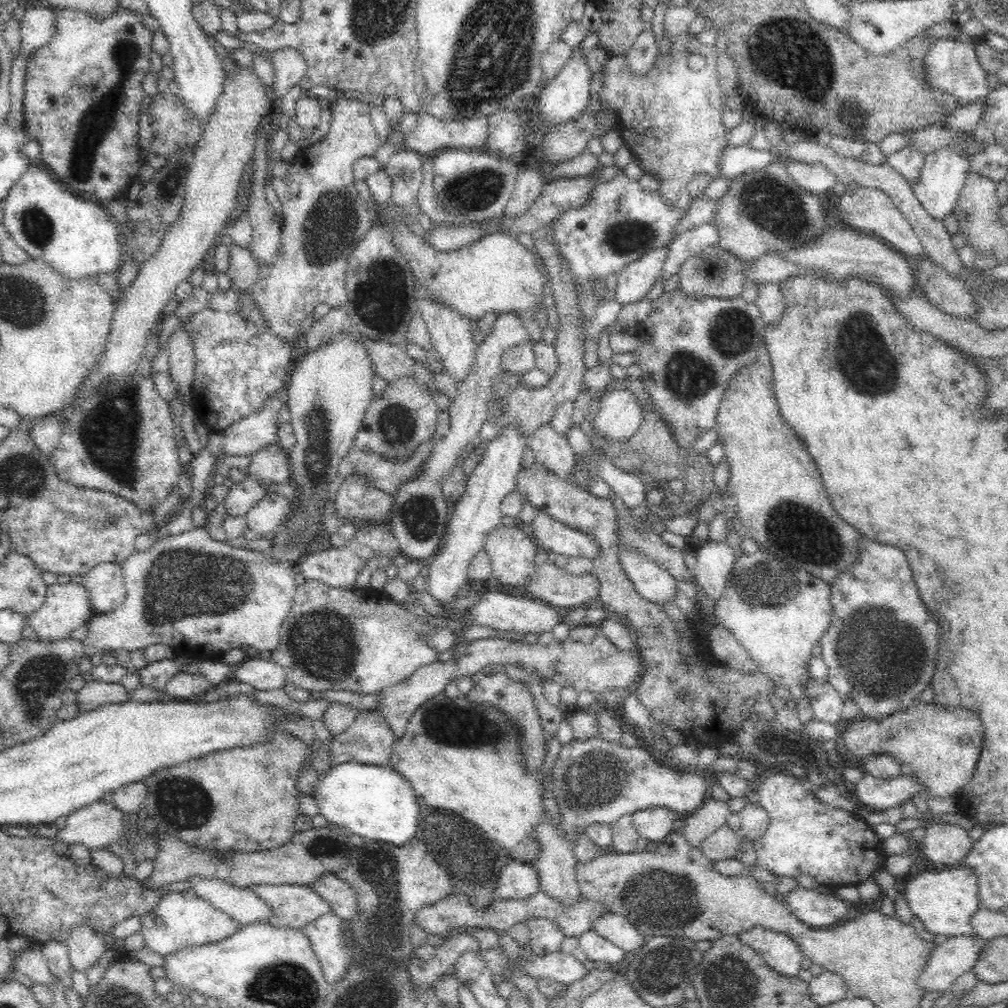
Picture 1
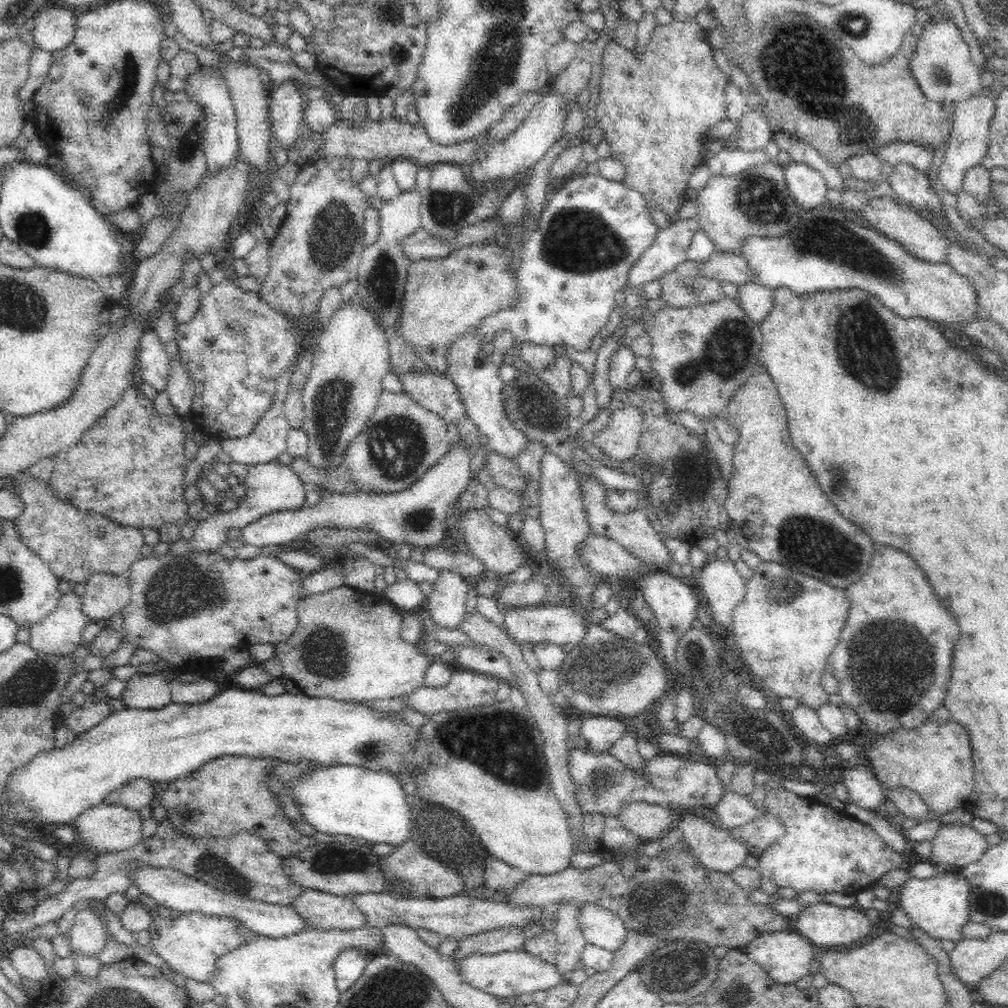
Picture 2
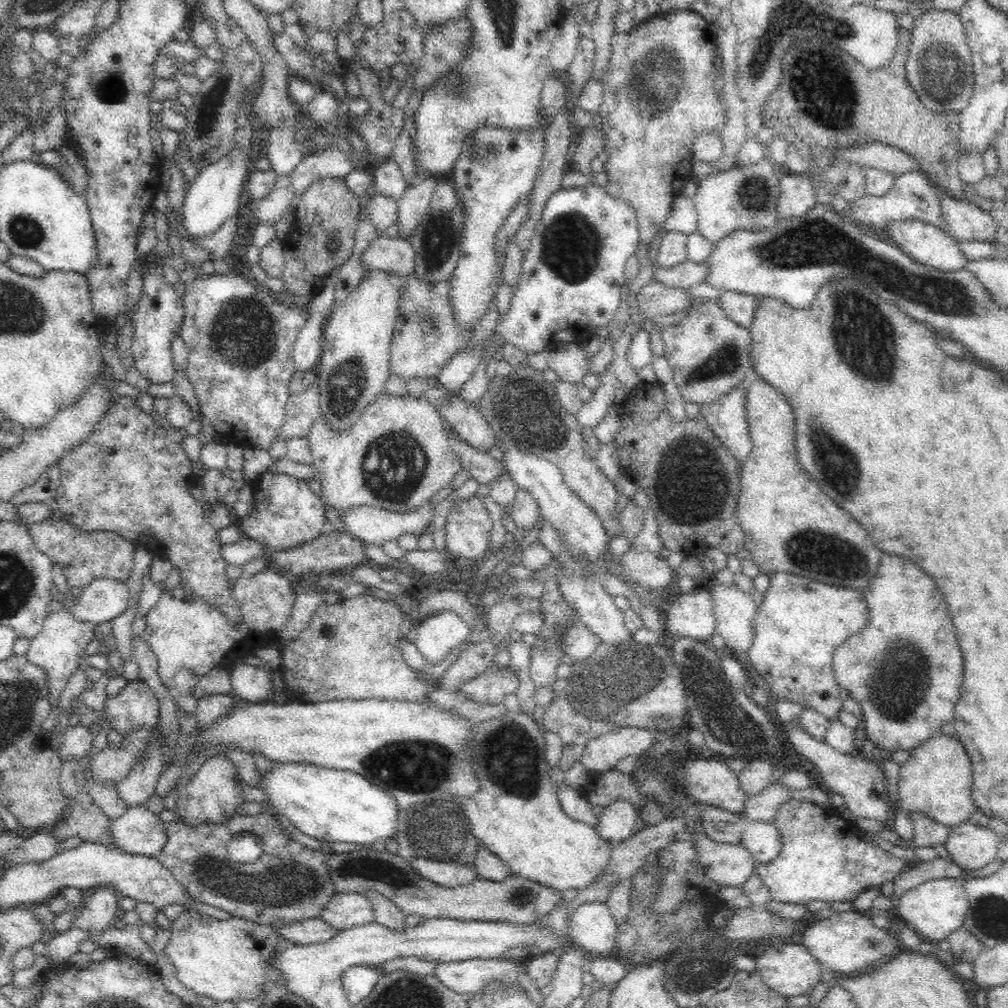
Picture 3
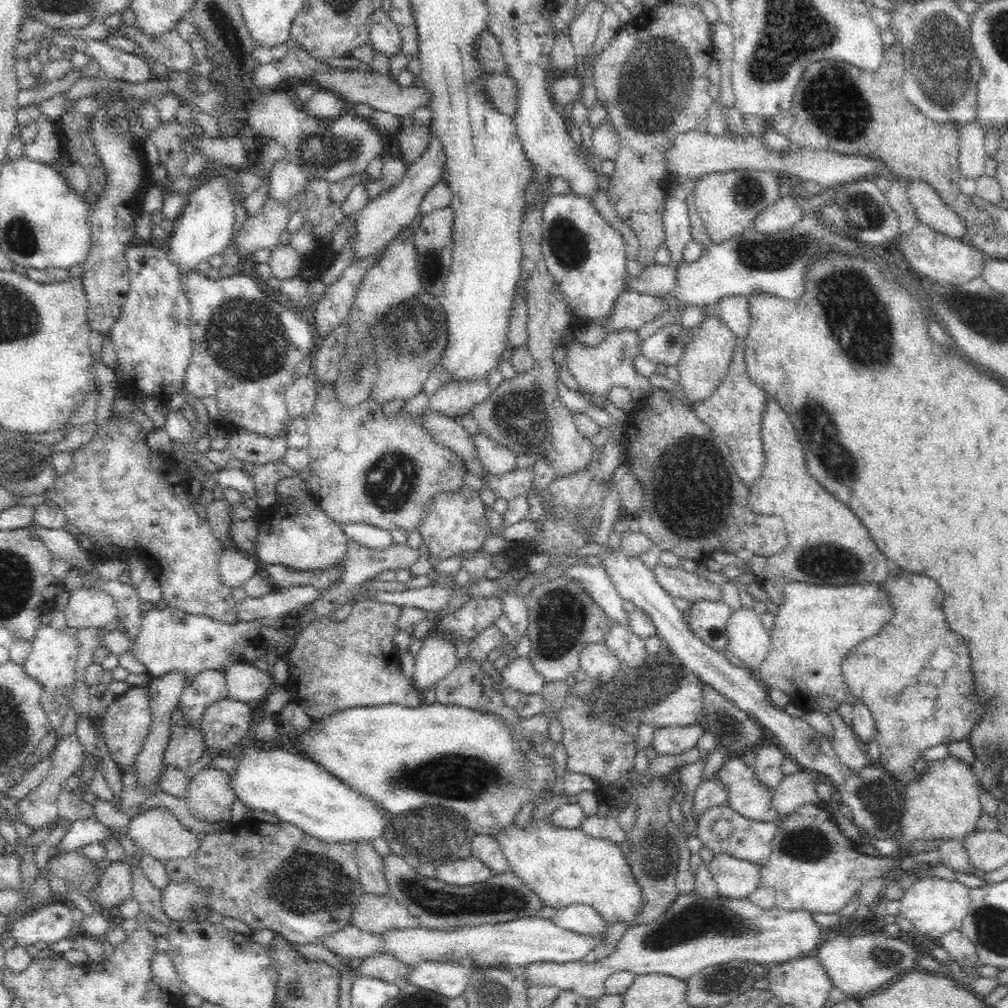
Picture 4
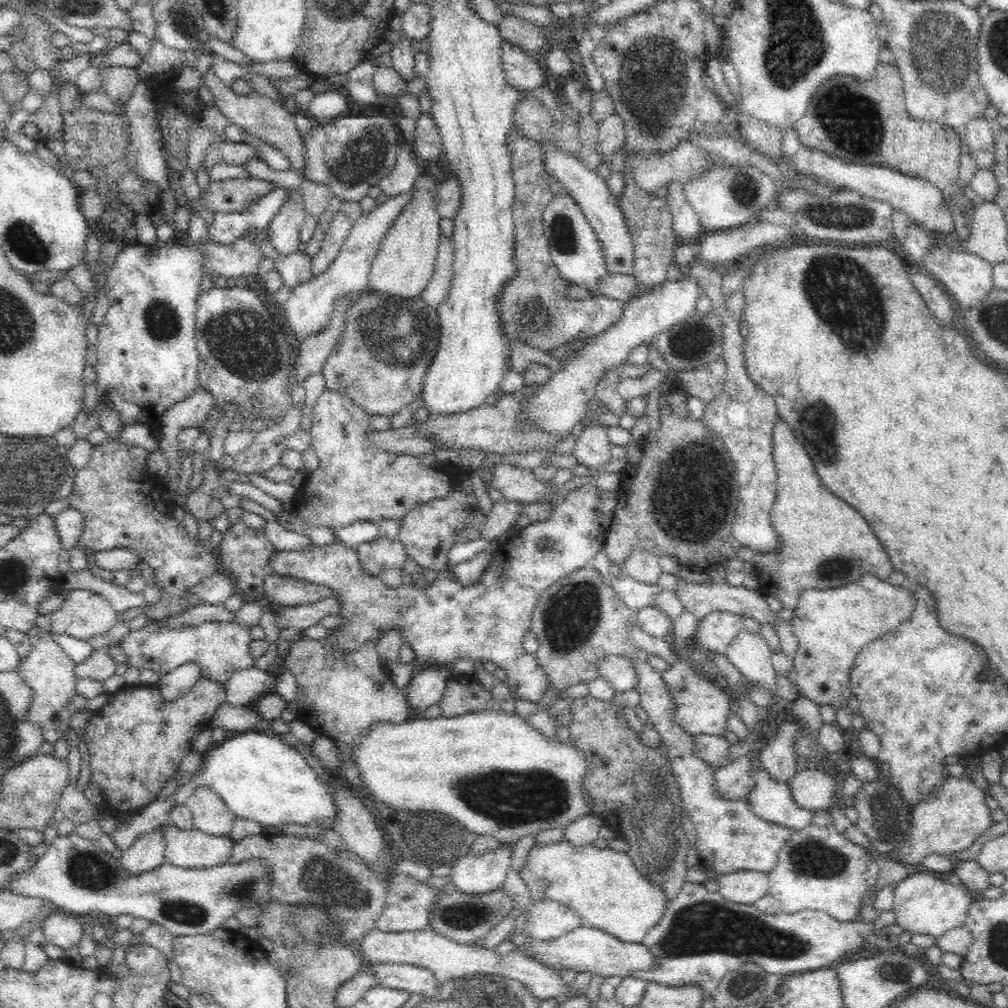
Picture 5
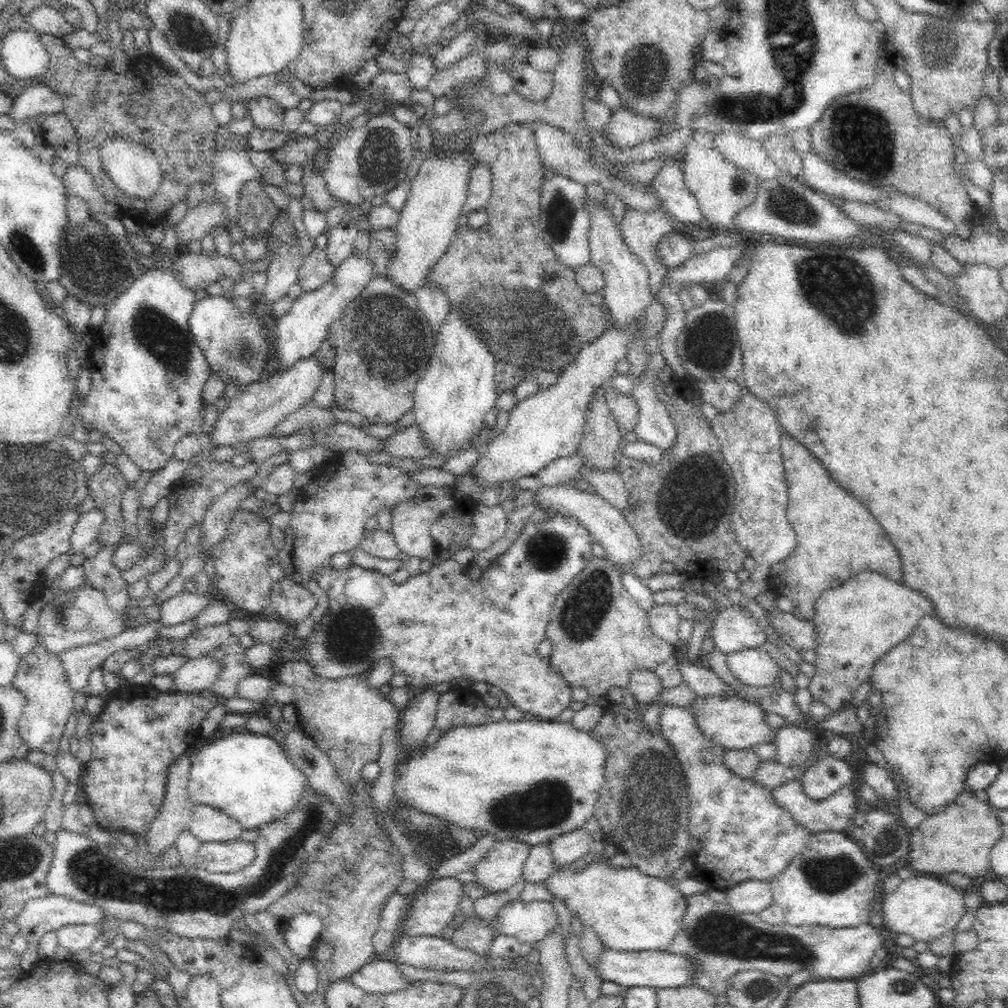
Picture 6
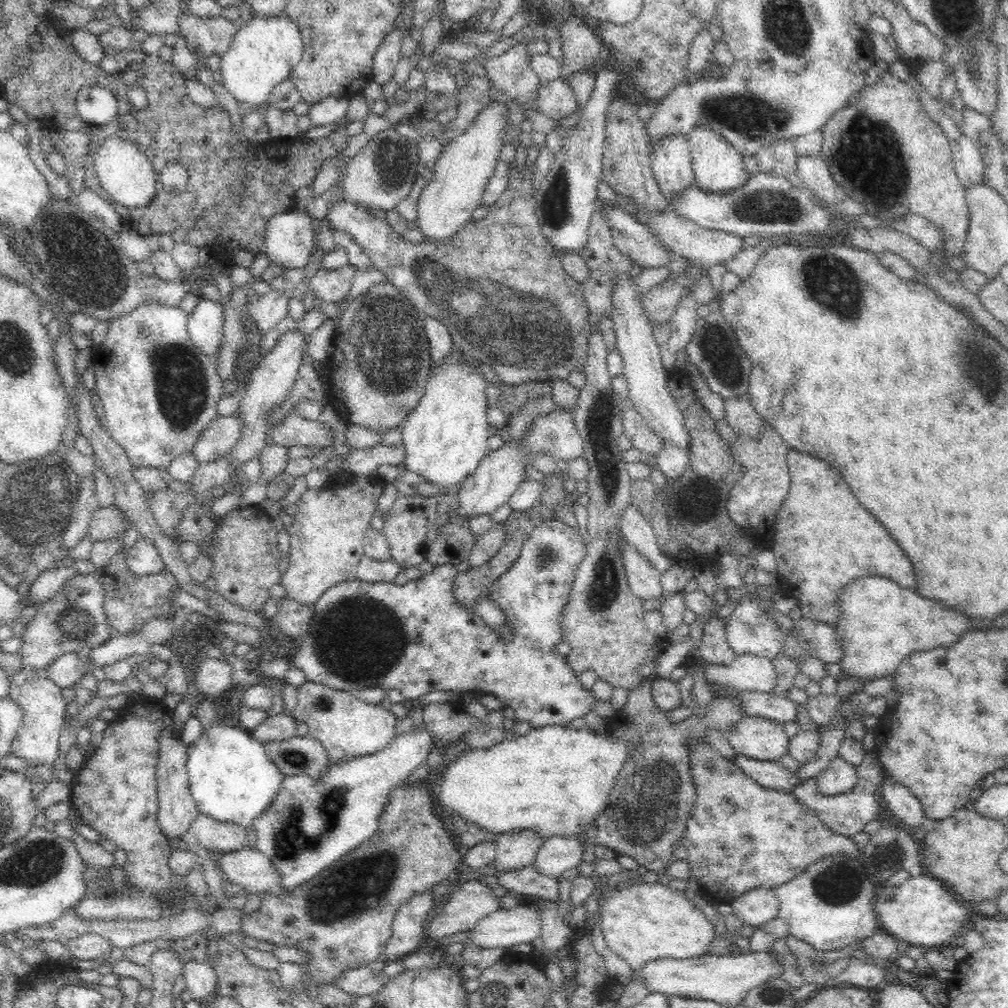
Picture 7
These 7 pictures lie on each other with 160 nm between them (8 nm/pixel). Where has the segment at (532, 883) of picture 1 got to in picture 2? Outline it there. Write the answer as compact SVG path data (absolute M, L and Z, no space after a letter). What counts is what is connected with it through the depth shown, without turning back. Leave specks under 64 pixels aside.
M490 856L488 862L484 862L482 877L484 877L485 887L489 890L508 892L510 888L516 888L520 884L520 880L526 878L526 875L515 866Z

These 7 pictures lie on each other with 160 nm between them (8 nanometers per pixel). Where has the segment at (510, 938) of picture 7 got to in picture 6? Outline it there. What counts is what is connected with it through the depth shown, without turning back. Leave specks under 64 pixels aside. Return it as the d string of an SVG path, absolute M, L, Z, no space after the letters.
M520 899L504 904L488 922L490 934L512 936L521 944L539 943L554 926L558 917L551 902L522 902Z

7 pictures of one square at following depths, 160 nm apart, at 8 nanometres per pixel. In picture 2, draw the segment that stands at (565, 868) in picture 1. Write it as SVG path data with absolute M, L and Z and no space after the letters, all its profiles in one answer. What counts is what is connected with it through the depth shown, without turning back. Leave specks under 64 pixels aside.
M558 903L557 925L555 935L557 951L555 954L554 967L560 973L558 985L570 984L570 978L575 970L580 970L583 960L584 947L587 945L582 938L582 933L578 928L578 903Z

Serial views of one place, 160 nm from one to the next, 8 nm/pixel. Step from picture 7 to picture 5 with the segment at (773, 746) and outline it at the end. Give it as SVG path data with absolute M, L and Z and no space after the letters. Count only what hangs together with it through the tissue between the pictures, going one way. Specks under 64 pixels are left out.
M681 660L676 666L668 668L662 677L676 699L677 723L686 732L694 736L708 735L725 738L725 734L729 731L727 722L732 702L731 695L727 691L717 688L708 678L697 674L686 660Z

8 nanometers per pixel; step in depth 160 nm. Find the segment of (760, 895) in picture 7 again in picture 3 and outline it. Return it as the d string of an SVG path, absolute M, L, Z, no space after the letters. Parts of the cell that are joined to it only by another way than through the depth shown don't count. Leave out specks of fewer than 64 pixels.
M700 822L695 824L695 857L713 883L728 888L741 886L755 873L756 862L744 847L710 840Z

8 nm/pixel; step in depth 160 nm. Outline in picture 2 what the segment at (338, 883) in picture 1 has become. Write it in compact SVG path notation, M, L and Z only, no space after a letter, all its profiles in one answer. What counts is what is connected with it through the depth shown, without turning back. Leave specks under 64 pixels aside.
M370 893L365 895L352 895L353 901L366 915L367 925L372 928L381 928L386 922L405 924L410 928L424 928L438 933L444 939L453 938L457 941L464 936L477 935L488 931L504 928L504 926L524 926L538 920L544 909L520 909L512 907L502 901L490 899L470 899L466 895L453 895L439 898L410 898L410 896L396 896L390 893Z

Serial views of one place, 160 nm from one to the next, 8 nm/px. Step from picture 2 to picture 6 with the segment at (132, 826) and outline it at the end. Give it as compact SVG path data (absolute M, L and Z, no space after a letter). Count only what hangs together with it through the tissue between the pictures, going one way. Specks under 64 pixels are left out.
M250 841L201 843L197 852L200 868L218 874L236 874L249 867L256 858L255 844Z

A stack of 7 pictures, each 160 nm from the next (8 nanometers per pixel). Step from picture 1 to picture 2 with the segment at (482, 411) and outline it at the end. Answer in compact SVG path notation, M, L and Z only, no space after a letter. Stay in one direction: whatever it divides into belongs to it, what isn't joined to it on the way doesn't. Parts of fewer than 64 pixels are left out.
M464 444L452 447L444 458L430 467L424 478L414 487L399 493L378 495L374 493L354 492L342 494L324 490L321 501L316 505L301 508L298 512L278 512L270 514L241 529L240 545L265 547L292 545L308 536L316 529L356 530L376 534L380 540L392 542L396 547L401 543L430 548L443 543L446 532L446 511L450 504L469 484L468 453Z

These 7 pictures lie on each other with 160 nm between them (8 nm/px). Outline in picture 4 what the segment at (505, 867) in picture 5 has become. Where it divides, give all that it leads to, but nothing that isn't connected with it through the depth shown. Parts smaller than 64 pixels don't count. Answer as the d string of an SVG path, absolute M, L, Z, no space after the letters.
M472 856L437 867L437 879L446 884L467 887L482 884L494 875L490 866Z

